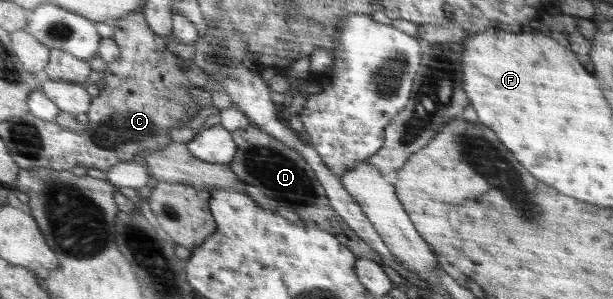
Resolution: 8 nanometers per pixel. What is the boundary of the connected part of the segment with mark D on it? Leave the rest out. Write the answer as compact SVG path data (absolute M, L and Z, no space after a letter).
M252 124L231 132L231 136L237 146L237 153L228 166L239 180L259 188L265 196L297 212L303 223L309 223L316 228L326 228L327 233L338 237L360 259L373 260L383 266L381 255L357 236L341 216L337 215L313 169L294 149Z

